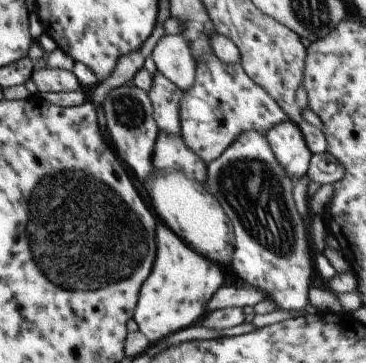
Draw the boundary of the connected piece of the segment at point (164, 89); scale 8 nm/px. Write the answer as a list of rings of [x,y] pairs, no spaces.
[[[159,70],[154,73],[148,96],[152,101],[153,115],[159,131],[180,136],[180,101],[182,95],[183,91]]]

